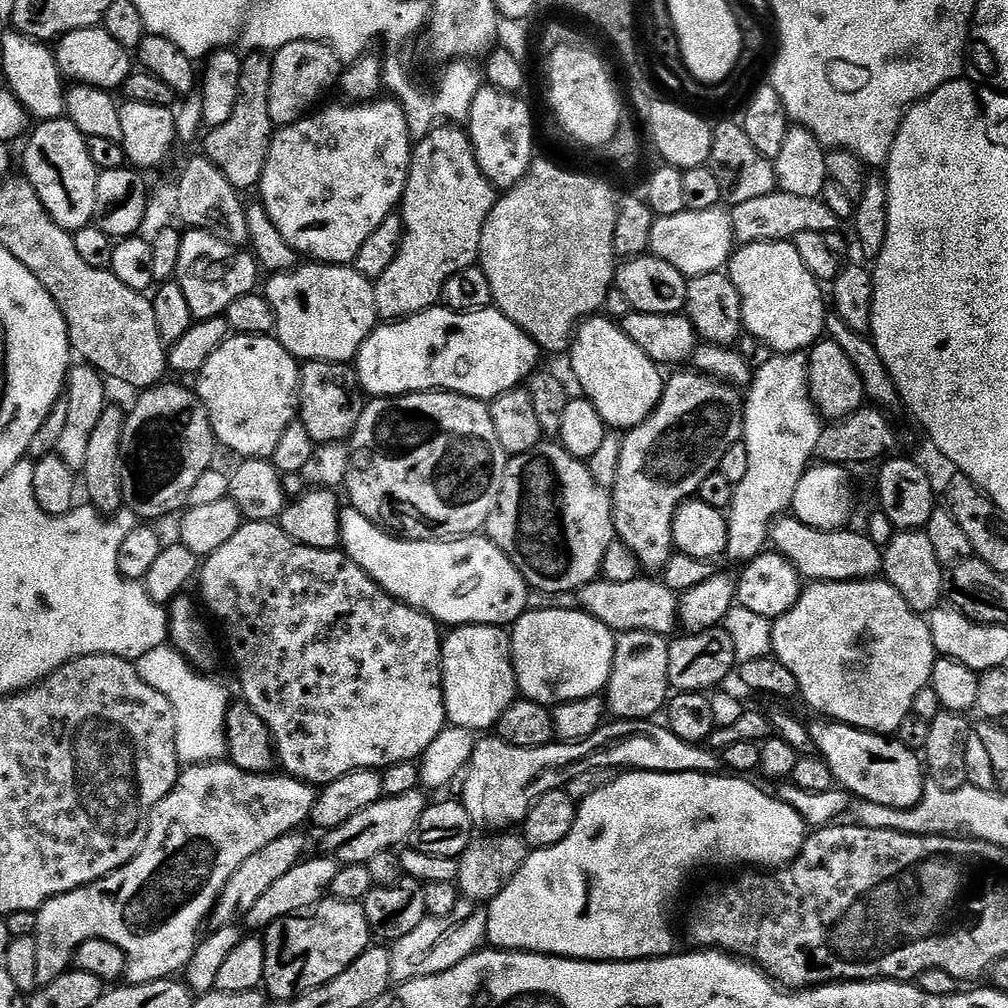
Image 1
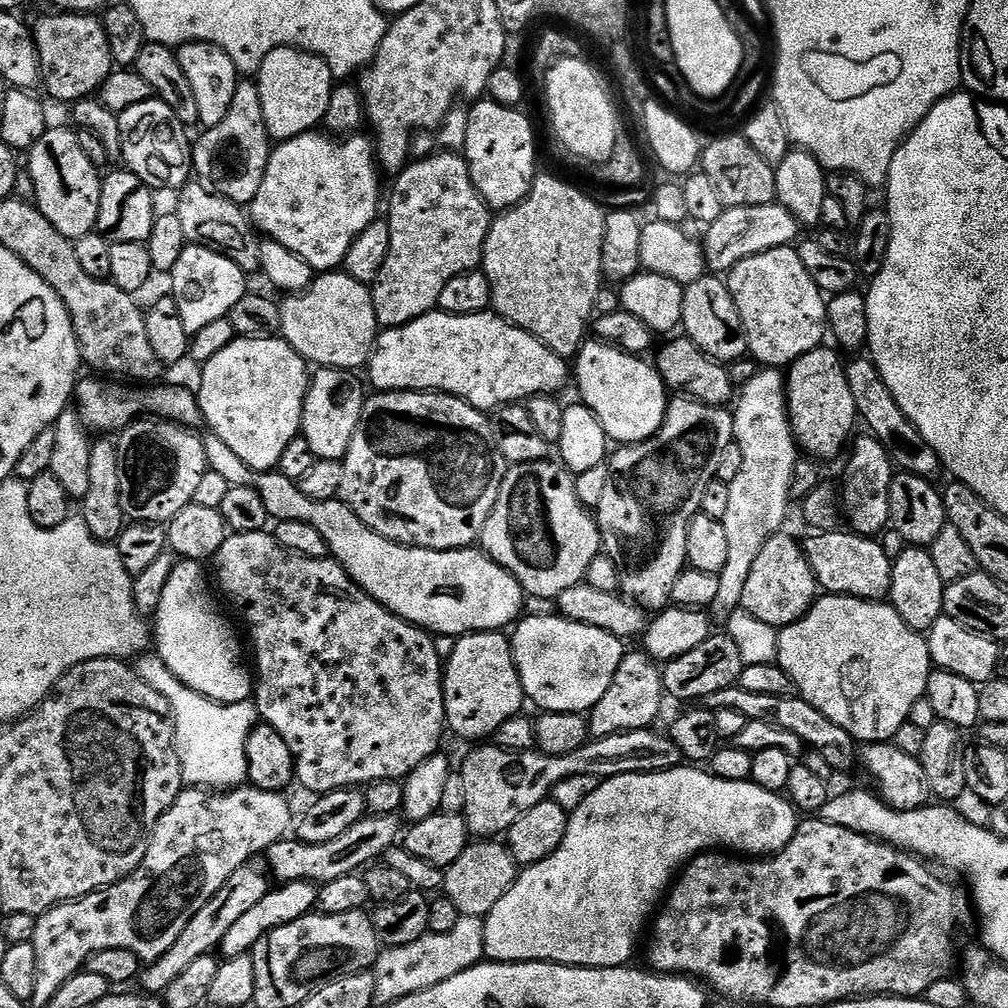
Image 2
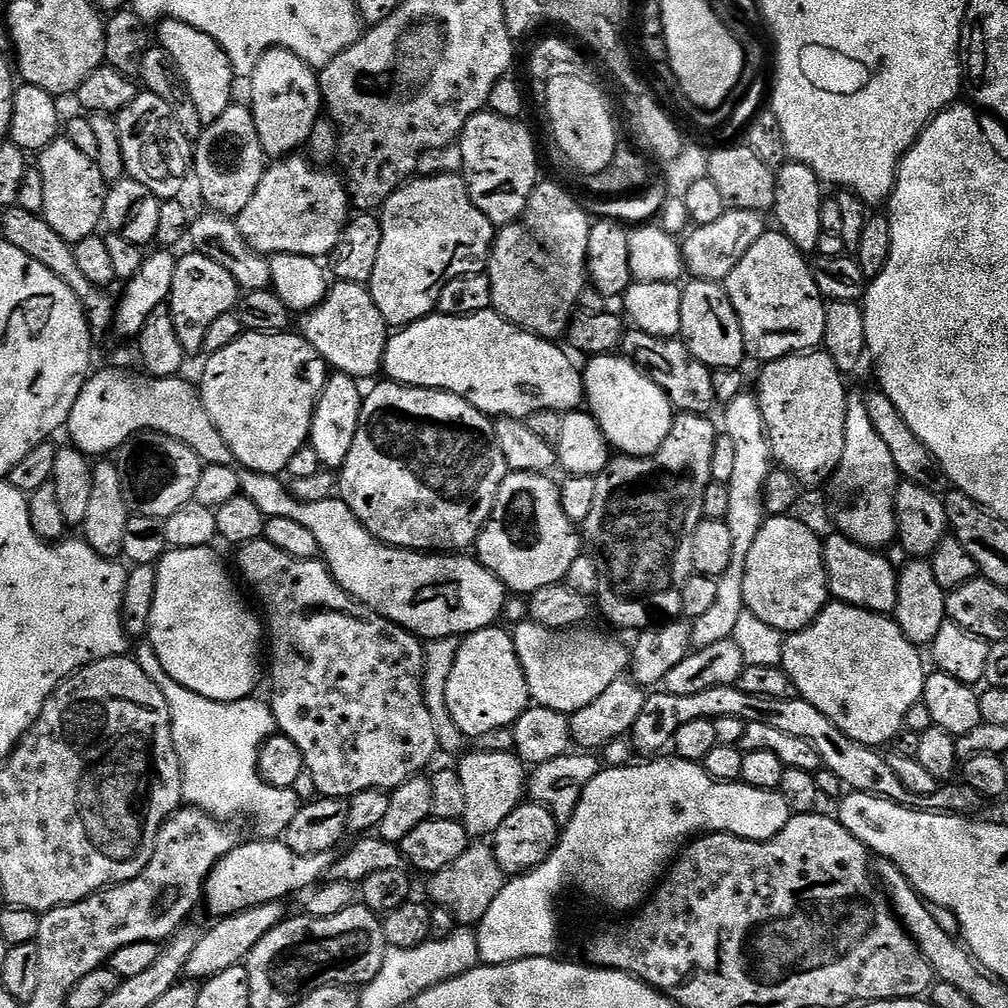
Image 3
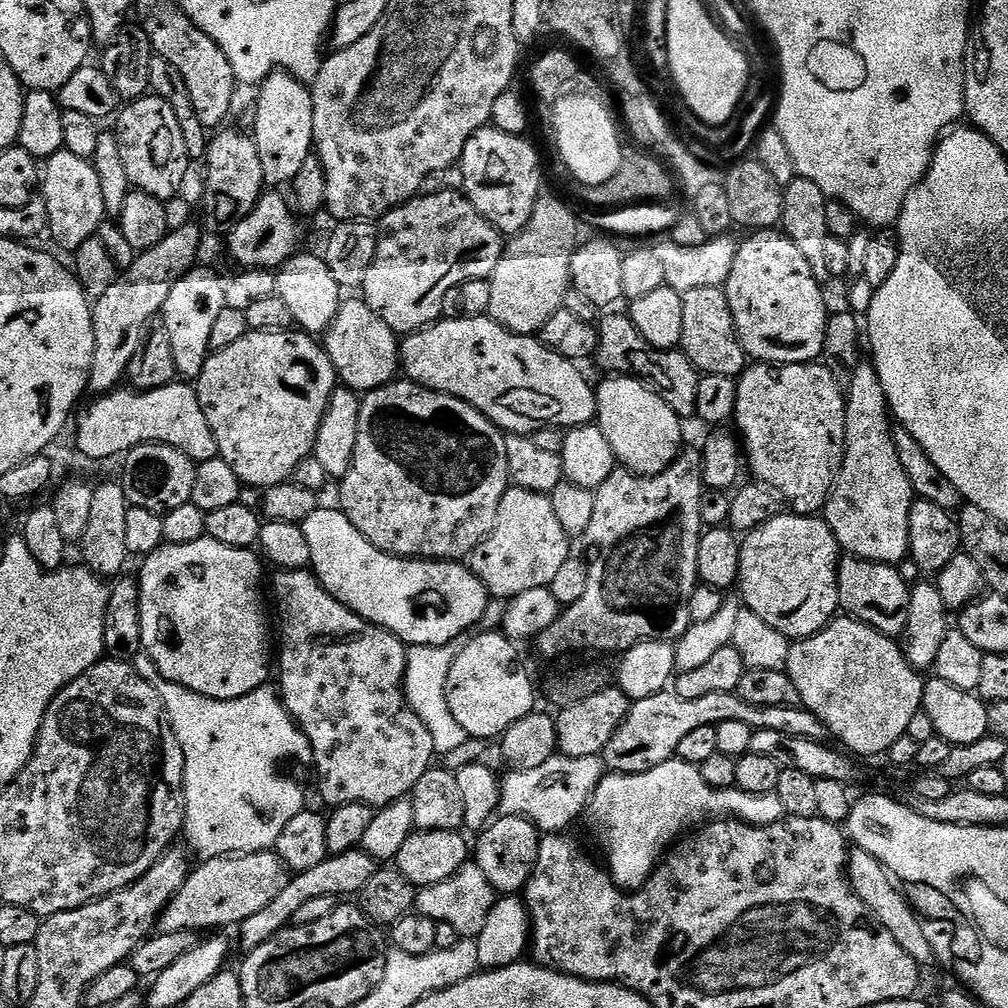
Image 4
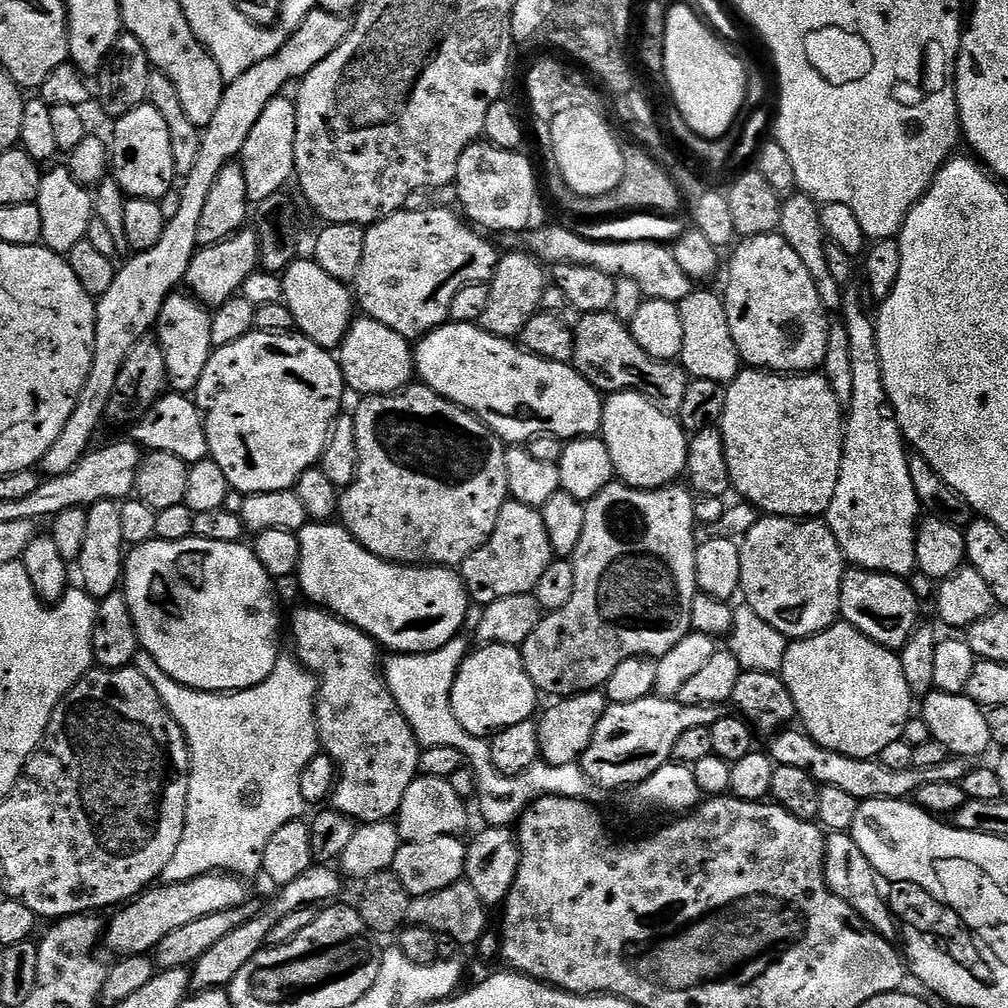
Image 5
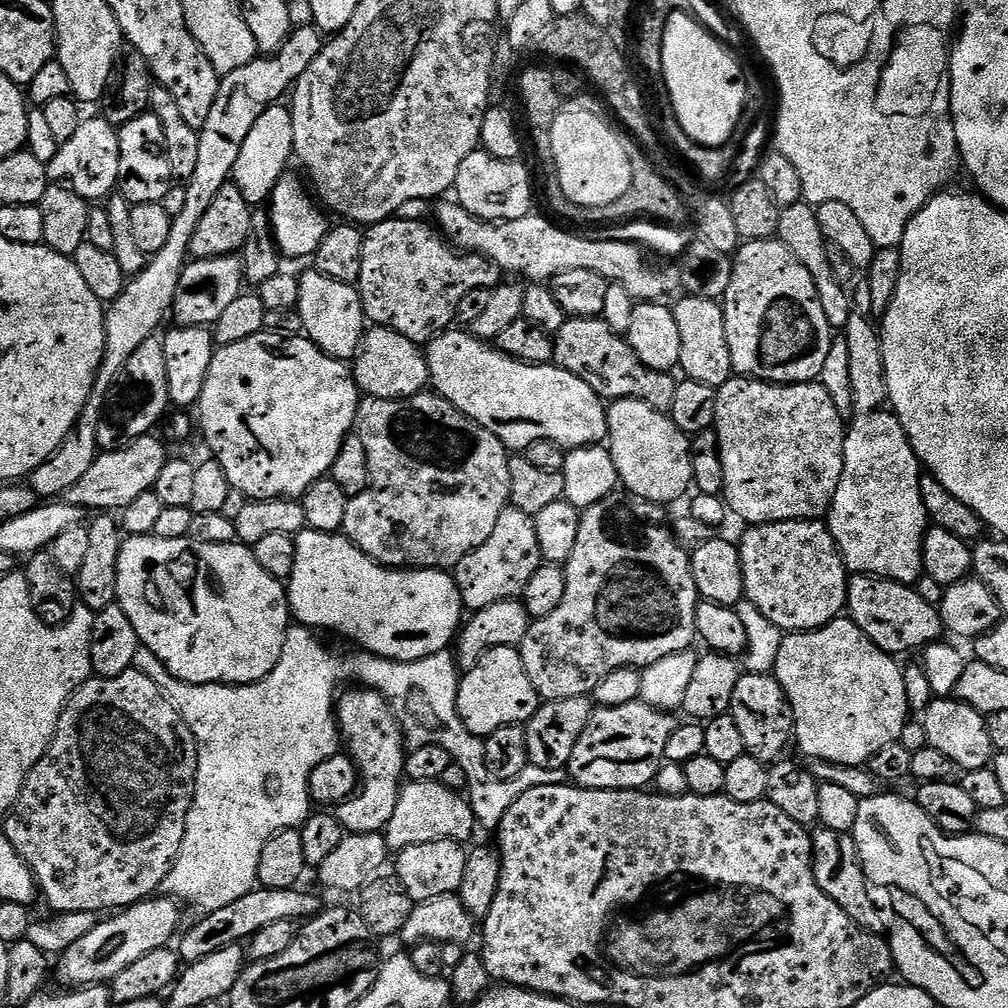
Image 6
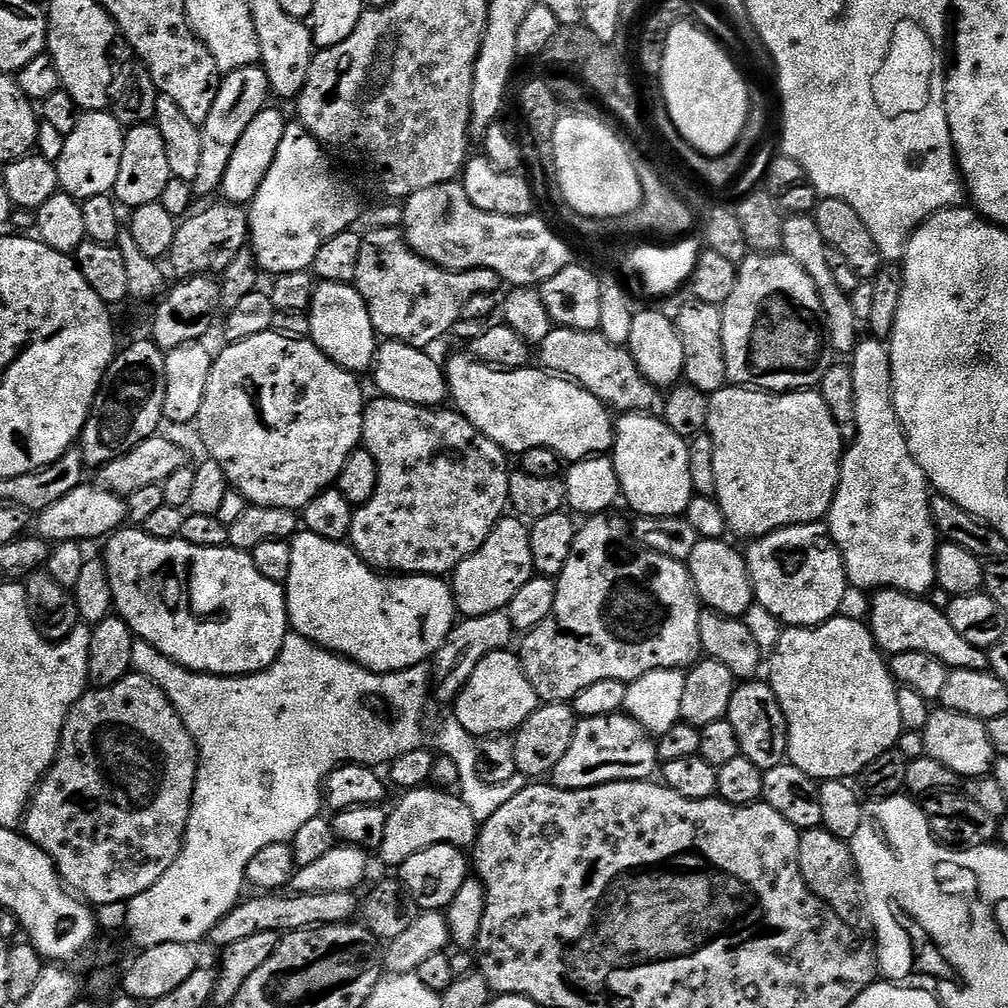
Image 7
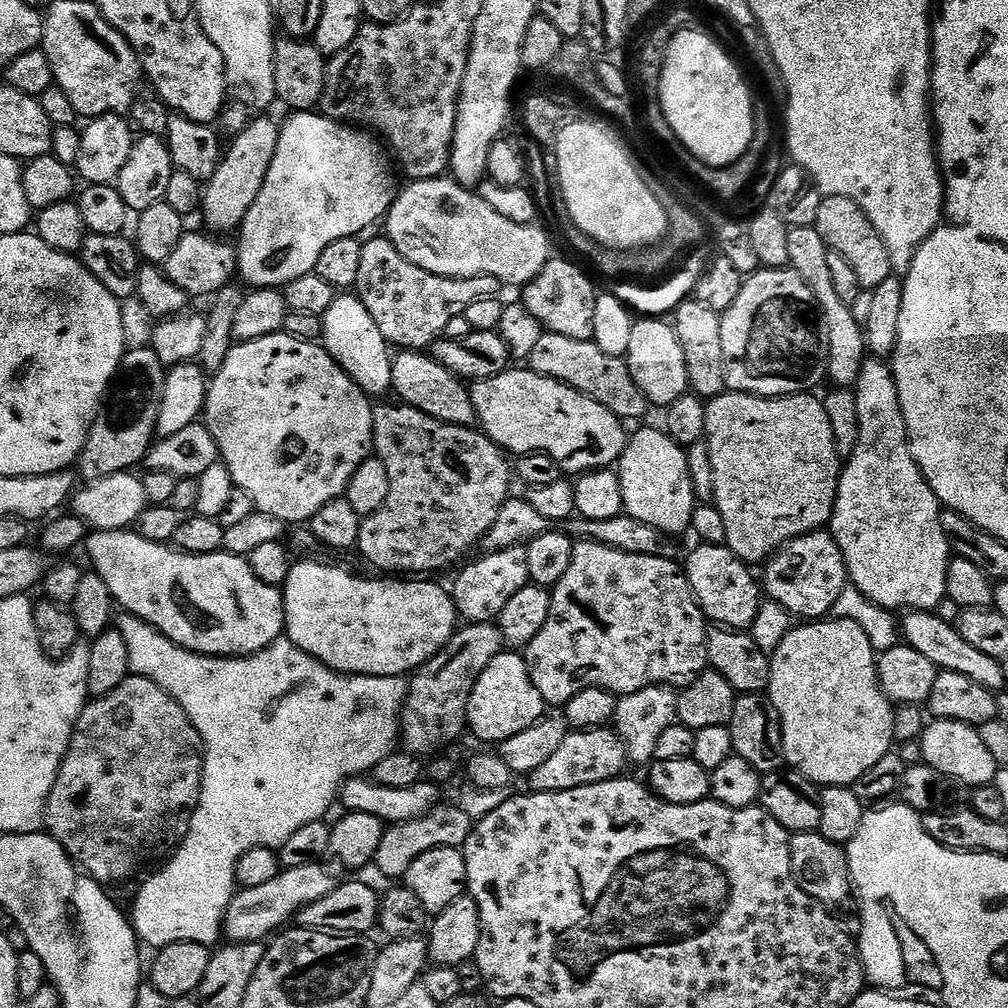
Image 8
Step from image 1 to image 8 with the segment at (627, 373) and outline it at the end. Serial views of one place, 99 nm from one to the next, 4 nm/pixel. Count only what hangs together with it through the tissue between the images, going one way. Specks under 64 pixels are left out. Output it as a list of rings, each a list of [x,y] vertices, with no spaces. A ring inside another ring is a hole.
[[[644,428],[631,433],[618,461],[618,475],[622,486],[624,512],[646,526],[657,528],[672,537],[688,532],[698,503],[690,482],[690,466],[685,449],[669,438],[668,433],[656,428]]]

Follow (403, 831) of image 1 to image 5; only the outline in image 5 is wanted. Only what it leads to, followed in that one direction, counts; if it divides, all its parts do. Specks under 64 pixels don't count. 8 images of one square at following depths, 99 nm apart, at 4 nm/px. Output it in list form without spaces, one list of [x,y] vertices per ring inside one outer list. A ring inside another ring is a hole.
[[[210,872],[207,876],[199,876],[177,884],[161,883],[140,893],[135,900],[123,905],[115,913],[116,917],[106,924],[102,937],[117,957],[142,956],[151,953],[174,930],[195,922],[198,918],[206,918],[206,914],[216,914],[218,910],[230,910],[249,903],[248,888],[239,876],[222,872]]]

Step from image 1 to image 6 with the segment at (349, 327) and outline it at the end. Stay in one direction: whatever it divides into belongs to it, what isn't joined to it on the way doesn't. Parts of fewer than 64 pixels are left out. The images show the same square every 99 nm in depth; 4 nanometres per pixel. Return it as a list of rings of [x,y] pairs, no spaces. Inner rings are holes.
[[[372,326],[364,333],[364,343],[354,360],[356,384],[364,396],[405,400],[429,387],[428,357],[410,338],[389,328]]]

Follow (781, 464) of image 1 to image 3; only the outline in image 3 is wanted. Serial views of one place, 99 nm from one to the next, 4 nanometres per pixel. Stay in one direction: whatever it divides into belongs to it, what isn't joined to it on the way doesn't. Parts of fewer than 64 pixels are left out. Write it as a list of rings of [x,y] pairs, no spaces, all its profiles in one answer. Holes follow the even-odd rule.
[[[742,394],[734,398],[734,402],[727,404],[723,412],[722,432],[733,440],[735,451],[734,475],[728,483],[730,514],[727,518],[733,555],[730,558],[730,566],[726,566],[726,570],[718,578],[718,598],[713,608],[707,614],[702,614],[702,618],[691,621],[692,648],[696,650],[714,646],[714,642],[730,640],[734,634],[734,625],[746,610],[742,594],[742,581],[746,578],[746,554],[750,554],[751,548],[754,547],[754,538],[758,538],[758,530],[765,522],[764,487],[768,475],[774,471],[768,431],[755,395]]]

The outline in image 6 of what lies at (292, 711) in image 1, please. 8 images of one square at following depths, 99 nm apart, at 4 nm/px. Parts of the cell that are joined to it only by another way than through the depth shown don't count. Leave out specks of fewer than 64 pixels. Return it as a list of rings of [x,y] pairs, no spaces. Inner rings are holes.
[[[363,686],[353,687],[353,692],[347,692],[348,690],[341,691],[339,693],[336,702],[336,722],[340,730],[340,734],[343,743],[346,745],[347,755],[351,756],[353,760],[358,762],[358,780],[359,784],[355,792],[352,793],[348,799],[342,801],[340,804],[335,805],[334,815],[338,818],[340,825],[344,827],[345,833],[348,834],[372,834],[374,832],[383,833],[390,822],[391,816],[394,814],[394,809],[398,806],[398,798],[400,797],[400,789],[402,787],[402,781],[405,779],[404,775],[404,762],[406,759],[406,741],[404,739],[404,729],[400,726],[400,717],[396,715],[391,704],[388,703],[388,699],[383,696],[381,692],[377,692],[373,689]]]

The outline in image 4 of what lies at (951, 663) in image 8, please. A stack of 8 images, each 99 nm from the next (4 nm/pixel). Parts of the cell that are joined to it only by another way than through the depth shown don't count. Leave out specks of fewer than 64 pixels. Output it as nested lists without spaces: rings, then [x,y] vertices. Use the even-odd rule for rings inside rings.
[[[845,555],[838,570],[838,594],[841,609],[853,620],[861,620],[874,630],[893,638],[903,637],[906,618],[910,618],[910,594],[912,589],[902,580],[896,566],[871,564],[856,556]]]

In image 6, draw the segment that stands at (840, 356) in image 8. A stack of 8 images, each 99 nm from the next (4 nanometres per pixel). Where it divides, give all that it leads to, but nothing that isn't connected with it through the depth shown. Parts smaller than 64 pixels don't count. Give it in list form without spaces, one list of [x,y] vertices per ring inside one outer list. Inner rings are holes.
[[[801,202],[780,209],[776,236],[790,250],[790,254],[794,254],[794,258],[798,258],[798,262],[802,262],[806,270],[810,270],[814,278],[814,286],[818,290],[818,298],[822,302],[822,310],[826,313],[830,326],[834,330],[843,330],[854,311],[853,297],[849,289],[838,286],[838,278],[834,278],[830,270],[830,261],[826,258],[829,243],[824,239],[822,226],[818,226],[818,214],[815,207],[807,202]]]

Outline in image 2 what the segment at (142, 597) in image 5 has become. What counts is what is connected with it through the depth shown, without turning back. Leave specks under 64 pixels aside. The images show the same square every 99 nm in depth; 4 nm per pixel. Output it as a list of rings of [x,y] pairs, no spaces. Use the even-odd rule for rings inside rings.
[[[180,560],[174,566],[166,590],[162,592],[162,602],[158,602],[158,610],[154,613],[154,652],[186,687],[198,694],[216,704],[247,704],[254,696],[254,676],[249,665],[248,668],[244,665],[244,648],[235,626],[224,617],[223,610],[216,605],[208,589],[204,568],[205,565],[198,560]]]

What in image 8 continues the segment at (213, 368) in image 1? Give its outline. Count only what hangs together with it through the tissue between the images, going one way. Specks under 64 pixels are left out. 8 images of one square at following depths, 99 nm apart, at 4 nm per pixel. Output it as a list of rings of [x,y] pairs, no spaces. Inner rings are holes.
[[[283,331],[270,334],[266,338],[233,343],[230,354],[226,354],[226,362],[222,362],[220,369],[211,377],[202,420],[218,446],[220,460],[230,470],[233,485],[239,491],[241,488],[248,495],[248,500],[252,503],[251,507],[262,514],[270,514],[270,518],[278,518],[286,526],[304,526],[314,518],[314,514],[318,514],[318,510],[322,510],[322,506],[326,506],[326,502],[334,502],[347,493],[350,478],[354,478],[354,470],[358,470],[358,466],[362,466],[362,462],[366,462],[373,455],[373,411],[374,404],[368,393],[363,392],[345,374],[342,366],[338,366],[338,362],[330,358],[324,347],[310,340],[299,340]]]

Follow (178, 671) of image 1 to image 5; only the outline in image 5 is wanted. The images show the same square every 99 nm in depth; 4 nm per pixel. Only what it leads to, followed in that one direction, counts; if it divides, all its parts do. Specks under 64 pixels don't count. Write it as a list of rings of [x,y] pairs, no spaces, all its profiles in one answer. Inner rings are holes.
[[[143,650],[136,653],[134,667],[144,675],[146,682],[150,682],[150,686],[154,686],[154,690],[158,690],[160,701],[166,705],[168,713],[175,718],[178,726],[182,726],[184,736],[188,740],[188,754],[192,757],[192,768],[188,772],[186,826],[182,830],[182,842],[178,842],[178,850],[174,850],[174,858],[170,858],[170,863],[166,865],[162,877],[163,883],[177,884],[178,882],[186,882],[199,876],[207,876],[210,872],[222,872],[241,878],[256,875],[259,877],[262,872],[260,867],[262,854],[266,842],[270,842],[270,834],[274,834],[279,828],[286,826],[286,822],[301,819],[305,815],[303,812],[306,793],[303,783],[306,779],[306,773],[313,763],[311,760],[315,758],[316,751],[319,753],[322,748],[320,731],[316,729],[316,693],[318,691],[316,677],[292,654],[289,654],[289,656],[288,654],[281,655],[280,661],[276,663],[274,670],[270,674],[270,678],[258,682],[258,686],[244,688],[240,692],[200,692],[197,688],[188,688],[184,684],[174,682],[174,678],[170,678],[162,671],[158,666],[158,662],[154,662],[154,658],[150,658],[150,654]]]

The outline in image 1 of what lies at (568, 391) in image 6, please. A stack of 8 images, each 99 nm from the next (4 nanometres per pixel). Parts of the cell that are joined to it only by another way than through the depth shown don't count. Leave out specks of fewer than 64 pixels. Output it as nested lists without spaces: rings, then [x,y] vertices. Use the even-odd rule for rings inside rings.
[[[437,306],[427,308],[424,312],[419,312],[417,316],[407,316],[404,320],[381,323],[372,331],[370,338],[366,338],[366,342],[362,342],[360,353],[357,354],[354,361],[354,367],[356,377],[360,379],[360,387],[372,398],[408,396],[412,392],[435,392],[439,390],[441,392],[456,392],[459,396],[469,396],[475,400],[491,402],[497,400],[502,394],[521,387],[531,377],[532,373],[537,371],[539,364],[536,363],[539,362],[540,356],[542,357],[542,349],[522,329],[514,326],[514,322],[510,322],[510,318],[503,316],[494,306],[483,308],[477,312],[451,312],[449,308]]]

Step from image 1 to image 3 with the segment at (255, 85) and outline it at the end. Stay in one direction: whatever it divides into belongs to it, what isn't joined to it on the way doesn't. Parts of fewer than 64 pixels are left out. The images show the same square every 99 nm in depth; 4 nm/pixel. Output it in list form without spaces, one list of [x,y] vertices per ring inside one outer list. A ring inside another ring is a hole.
[[[234,102],[218,118],[218,122],[207,125],[201,132],[199,140],[194,144],[194,176],[200,183],[200,196],[208,203],[207,207],[220,215],[222,218],[235,218],[246,210],[250,198],[254,198],[254,190],[258,190],[258,182],[262,182],[266,157],[264,147],[258,138],[258,130],[254,126],[254,114],[247,103]]]

